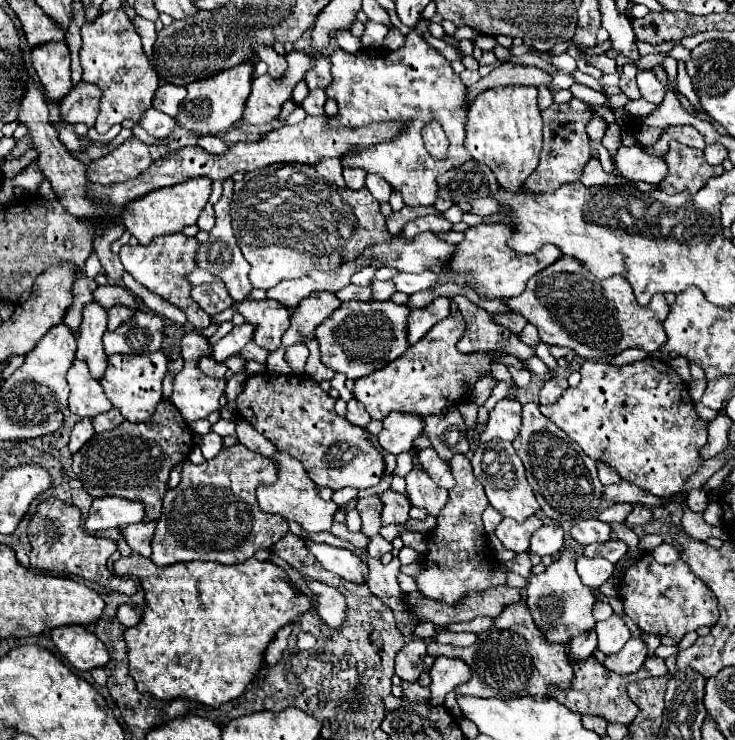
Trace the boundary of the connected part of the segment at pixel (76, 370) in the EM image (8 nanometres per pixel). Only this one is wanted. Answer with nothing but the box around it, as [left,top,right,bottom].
[68,360,112,418]

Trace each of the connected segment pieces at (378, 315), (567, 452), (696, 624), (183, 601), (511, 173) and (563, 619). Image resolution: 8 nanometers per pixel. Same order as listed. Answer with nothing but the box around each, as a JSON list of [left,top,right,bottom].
[[316,300,408,380],[512,402,602,522],[618,554,718,642],[114,554,312,708],[466,86,542,190],[526,548,596,644]]

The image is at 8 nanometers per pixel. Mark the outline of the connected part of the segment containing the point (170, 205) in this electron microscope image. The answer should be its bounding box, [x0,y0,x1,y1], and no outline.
[120,178,212,244]

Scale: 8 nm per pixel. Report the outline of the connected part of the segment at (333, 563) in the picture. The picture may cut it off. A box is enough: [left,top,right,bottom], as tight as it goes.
[306,540,368,584]

